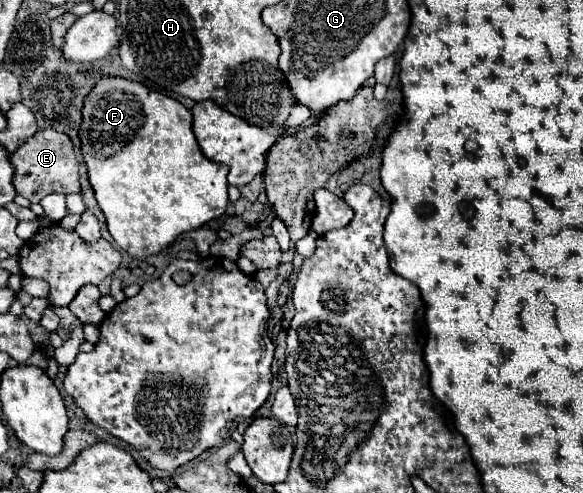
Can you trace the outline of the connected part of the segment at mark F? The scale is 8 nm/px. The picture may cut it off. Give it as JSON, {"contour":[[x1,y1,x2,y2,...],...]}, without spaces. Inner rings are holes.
{"contour":[[121,77,101,79,85,99,79,137,89,169,89,181,93,185,95,199,105,213,111,237,133,259,145,259,169,249,179,235,199,229,201,225,221,217,227,209,229,169,227,165,209,161,201,153,191,131,191,123,191,111,179,101]]}

